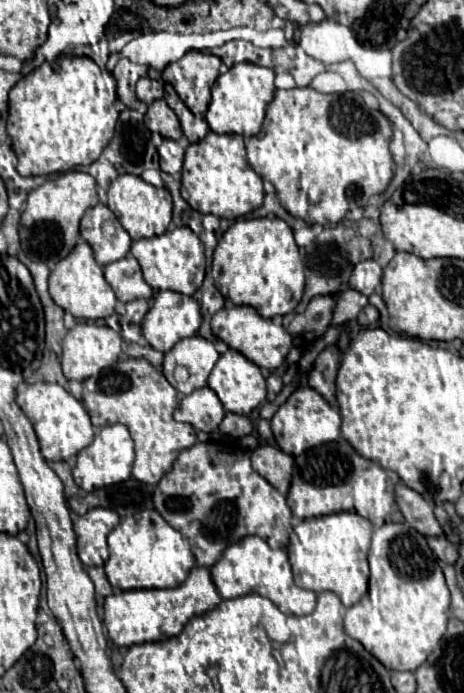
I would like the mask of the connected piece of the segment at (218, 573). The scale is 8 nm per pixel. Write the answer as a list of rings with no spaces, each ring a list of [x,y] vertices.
[[[246,536],[240,542],[228,546],[222,558],[210,568],[210,572],[216,590],[220,592],[222,598],[236,598],[254,592],[270,598],[284,614],[296,614],[296,616],[304,616],[312,612],[316,606],[316,594],[310,590],[302,590],[294,584],[288,554],[284,550],[272,550],[258,536]]]

